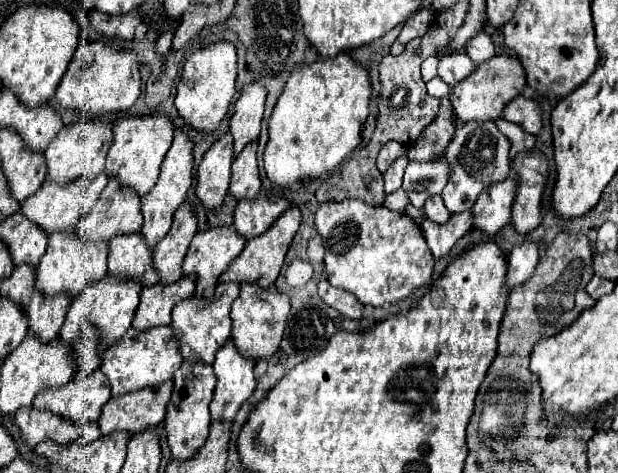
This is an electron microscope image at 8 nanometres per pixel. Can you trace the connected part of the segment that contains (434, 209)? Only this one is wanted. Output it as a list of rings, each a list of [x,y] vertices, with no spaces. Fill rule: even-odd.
[[[436,194],[436,196],[432,196],[432,198],[428,198],[428,202],[426,202],[426,206],[424,206],[424,210],[426,210],[426,216],[428,216],[428,220],[432,220],[432,222],[438,222],[438,224],[446,224],[448,220],[450,220],[450,212],[448,212],[448,208],[444,206],[444,202],[442,202],[442,198]]]

